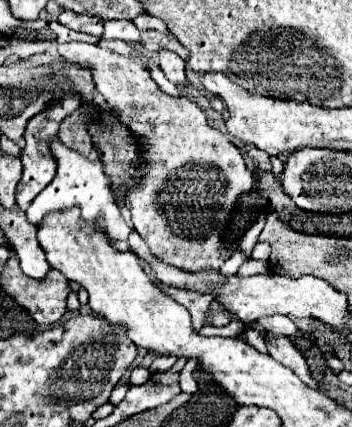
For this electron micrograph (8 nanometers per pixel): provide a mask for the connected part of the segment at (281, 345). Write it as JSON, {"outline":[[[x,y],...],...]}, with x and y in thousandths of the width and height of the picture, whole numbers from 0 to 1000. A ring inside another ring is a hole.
{"outline":[[[756,780],[756,813],[761,813],[761,827],[790,850],[801,850],[807,859],[830,864],[852,883],[852,892],[864,892],[875,906],[892,906],[892,911],[909,911],[915,906],[915,897],[903,897],[903,892],[886,888],[858,827],[830,808],[824,789],[784,785],[784,780]]]}

